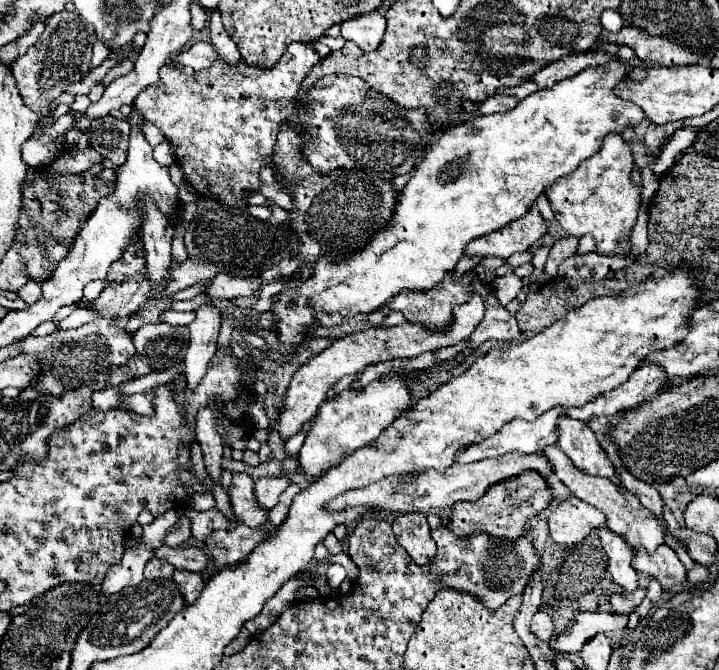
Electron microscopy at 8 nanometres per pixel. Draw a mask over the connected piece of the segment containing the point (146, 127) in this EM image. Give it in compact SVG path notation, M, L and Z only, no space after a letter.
M144 121L144 123L142 123L142 133L144 133L144 137L146 137L146 141L148 141L150 145L158 145L158 143L164 143L164 141L166 141L164 133L162 133L158 127L150 125L150 121Z

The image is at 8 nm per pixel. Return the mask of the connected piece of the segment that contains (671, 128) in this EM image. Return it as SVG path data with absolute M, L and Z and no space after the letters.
M674 121L674 123L666 123L666 125L654 125L652 123L644 133L644 145L650 151L658 151L666 141L670 141L674 131L680 127L682 127L682 121Z

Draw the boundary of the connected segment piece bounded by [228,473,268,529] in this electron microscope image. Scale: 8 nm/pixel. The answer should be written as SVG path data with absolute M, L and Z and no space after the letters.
M234 473L232 487L228 491L232 499L232 509L234 515L238 517L240 523L256 529L268 521L268 511L258 509L258 501L254 501L254 481L252 477L244 473Z

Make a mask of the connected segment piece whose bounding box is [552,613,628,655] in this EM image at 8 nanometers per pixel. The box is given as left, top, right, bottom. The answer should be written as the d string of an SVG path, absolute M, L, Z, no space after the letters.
M580 613L574 621L572 627L566 629L558 639L554 639L554 649L558 653L580 653L582 645L590 641L594 635L604 633L610 635L614 631L626 629L628 625L628 615L626 613Z

